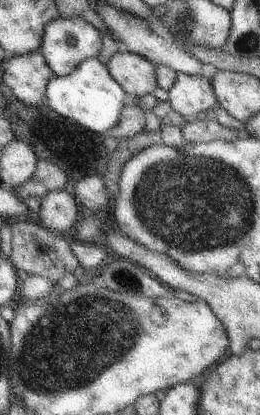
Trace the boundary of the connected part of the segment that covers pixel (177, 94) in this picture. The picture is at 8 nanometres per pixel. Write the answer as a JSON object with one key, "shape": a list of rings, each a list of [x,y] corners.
{"shape":[[[177,72],[174,85],[168,91],[171,109],[189,120],[205,116],[217,102],[211,82],[201,75]]]}

